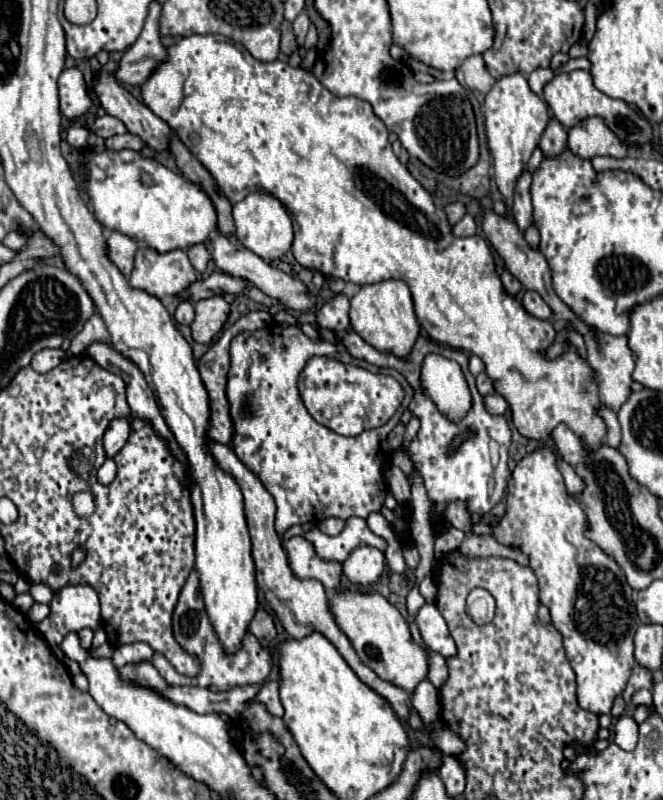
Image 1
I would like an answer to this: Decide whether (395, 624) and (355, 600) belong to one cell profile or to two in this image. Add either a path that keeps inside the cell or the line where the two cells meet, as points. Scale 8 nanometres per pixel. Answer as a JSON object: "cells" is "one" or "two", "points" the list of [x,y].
{"cells":"one","points":[[377,609]]}

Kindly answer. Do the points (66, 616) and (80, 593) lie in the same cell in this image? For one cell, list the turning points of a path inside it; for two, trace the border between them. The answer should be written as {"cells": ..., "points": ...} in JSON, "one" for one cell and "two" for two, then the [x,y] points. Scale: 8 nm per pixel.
{"cells":"one","points":[[75,602]]}

